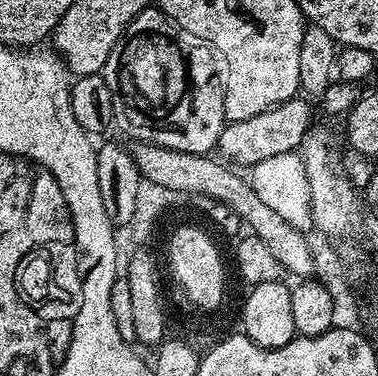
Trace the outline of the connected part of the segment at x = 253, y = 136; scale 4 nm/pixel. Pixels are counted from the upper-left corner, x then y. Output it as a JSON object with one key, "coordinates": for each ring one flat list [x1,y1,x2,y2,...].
{"coordinates":[[297,96,261,112,255,118,233,121,222,130,219,153,222,152,230,158,231,163,238,162,246,164,245,166,253,166,267,158,272,158,273,155,297,151,312,126,310,108,311,105,307,101]]}

